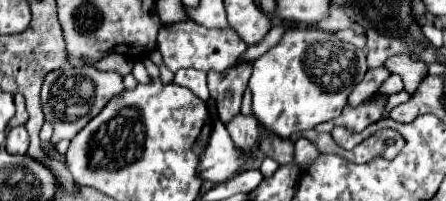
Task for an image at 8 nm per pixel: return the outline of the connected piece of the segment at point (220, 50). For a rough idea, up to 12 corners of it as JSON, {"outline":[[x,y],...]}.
{"outline":[[164,25],[158,51],[170,71],[224,71],[246,51],[232,29]]}

